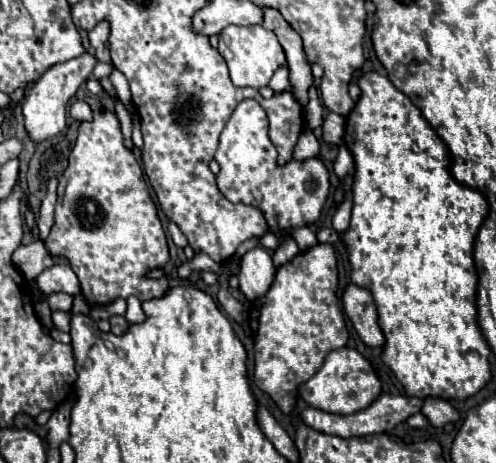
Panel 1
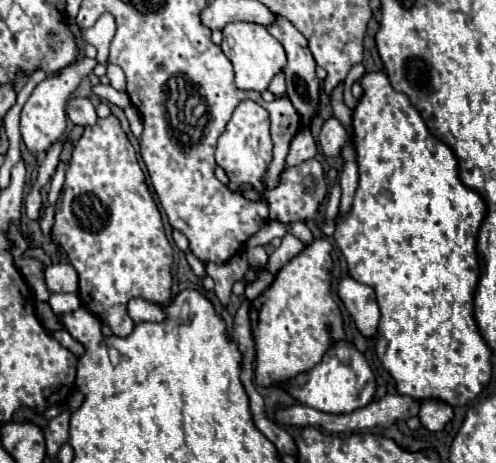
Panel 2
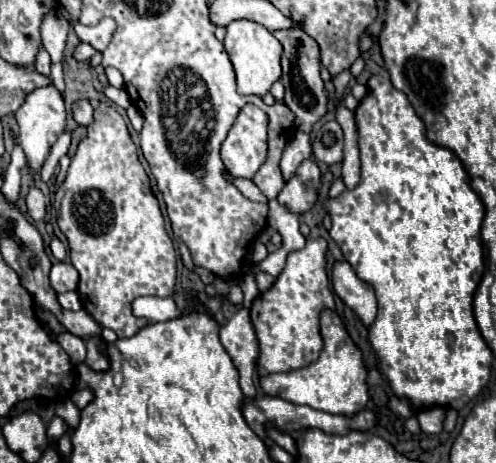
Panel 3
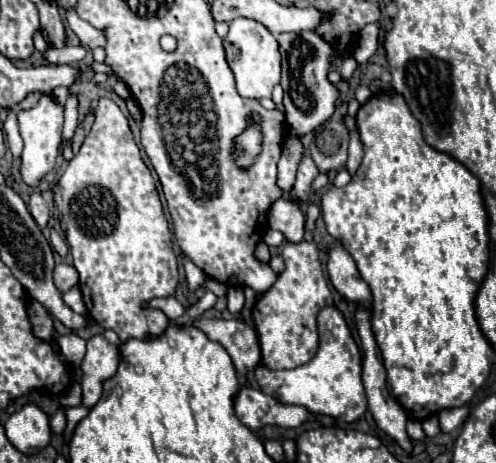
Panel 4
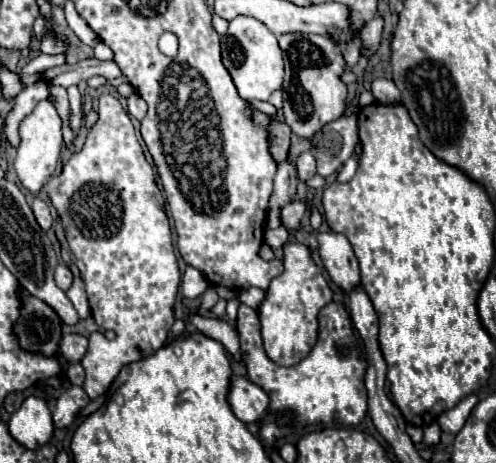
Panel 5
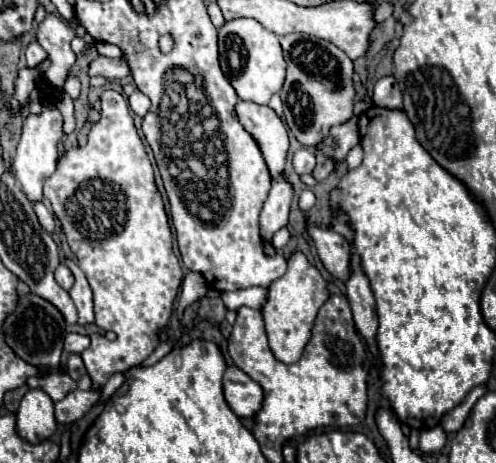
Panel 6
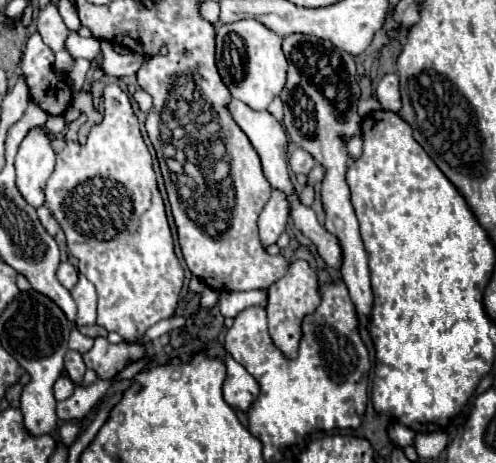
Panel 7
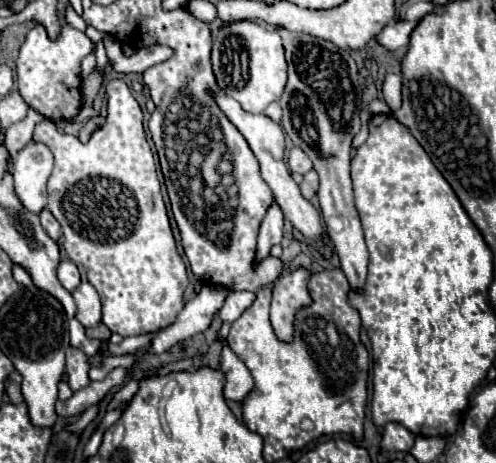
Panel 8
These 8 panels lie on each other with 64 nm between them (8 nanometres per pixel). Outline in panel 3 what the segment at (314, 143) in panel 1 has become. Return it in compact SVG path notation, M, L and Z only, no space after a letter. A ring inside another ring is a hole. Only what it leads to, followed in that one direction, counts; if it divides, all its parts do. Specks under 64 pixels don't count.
M296 132L288 144L286 144L286 150L282 154L282 160L280 160L280 172L282 172L282 178L284 180L290 180L294 174L296 174L296 168L300 166L302 160L310 158L312 156L312 146L310 146L310 140L308 140L308 134L304 132Z

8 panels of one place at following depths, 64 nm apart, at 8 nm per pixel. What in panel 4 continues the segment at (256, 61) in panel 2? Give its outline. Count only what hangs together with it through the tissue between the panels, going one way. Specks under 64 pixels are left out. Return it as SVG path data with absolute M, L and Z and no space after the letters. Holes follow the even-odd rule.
M236 18L230 22L230 32L224 36L224 52L230 70L236 78L238 94L244 98L270 98L272 88L280 82L280 50L276 38L268 32L268 28L250 18Z

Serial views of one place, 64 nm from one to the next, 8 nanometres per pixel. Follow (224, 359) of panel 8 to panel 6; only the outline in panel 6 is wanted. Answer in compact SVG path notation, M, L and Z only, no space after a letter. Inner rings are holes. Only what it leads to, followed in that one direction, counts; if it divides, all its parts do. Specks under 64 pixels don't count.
M228 366L224 374L224 398L240 418L252 418L264 400L262 388L238 366Z

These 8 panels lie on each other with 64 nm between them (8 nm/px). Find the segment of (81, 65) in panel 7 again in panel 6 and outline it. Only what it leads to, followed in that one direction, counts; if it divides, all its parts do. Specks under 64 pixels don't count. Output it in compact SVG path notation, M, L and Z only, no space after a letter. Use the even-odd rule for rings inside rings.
M70 76L68 80L66 80L66 84L64 84L64 92L72 98L72 100L76 100L78 96L80 96L80 80L78 80L78 76Z

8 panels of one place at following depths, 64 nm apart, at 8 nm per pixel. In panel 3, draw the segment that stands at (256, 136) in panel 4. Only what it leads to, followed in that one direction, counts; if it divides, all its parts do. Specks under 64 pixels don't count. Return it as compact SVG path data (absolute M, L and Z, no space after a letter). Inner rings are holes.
M246 104L240 110L236 124L232 126L232 132L222 144L222 160L236 178L252 178L260 168L260 164L264 162L264 156L266 156L266 114L254 104Z

